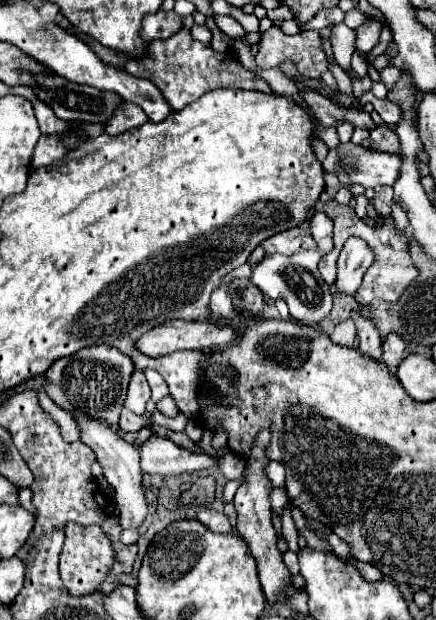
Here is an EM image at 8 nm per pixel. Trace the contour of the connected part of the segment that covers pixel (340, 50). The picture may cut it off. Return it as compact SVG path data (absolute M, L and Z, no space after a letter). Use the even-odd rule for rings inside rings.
M343 23L335 25L333 35L331 35L331 45L333 45L335 61L343 69L347 69L351 65L351 55L355 51L355 31L349 31Z

